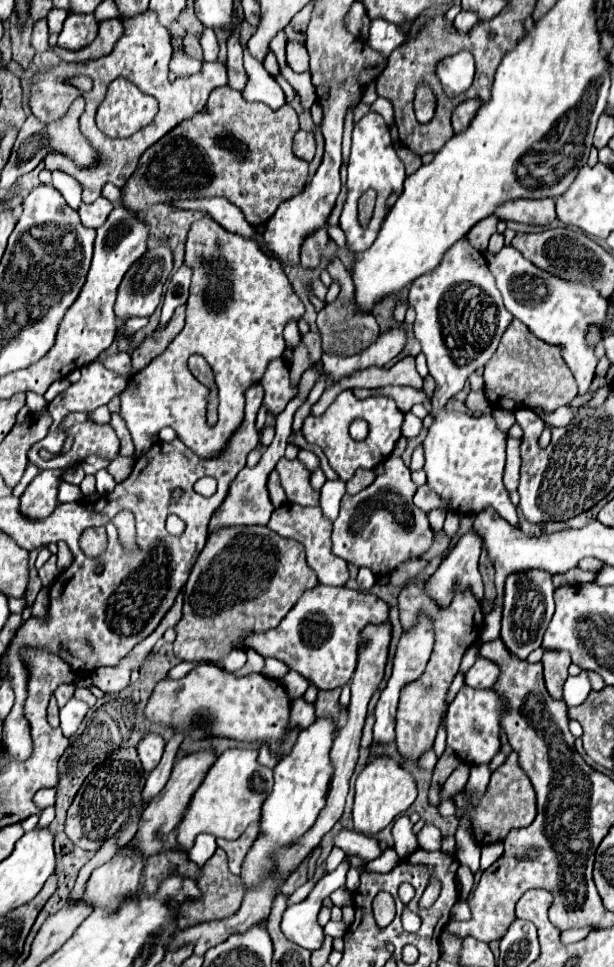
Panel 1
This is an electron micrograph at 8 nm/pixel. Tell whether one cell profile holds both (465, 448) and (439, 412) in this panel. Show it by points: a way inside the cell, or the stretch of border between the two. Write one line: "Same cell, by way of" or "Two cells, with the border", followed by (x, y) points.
Same cell, by way of (462, 452)

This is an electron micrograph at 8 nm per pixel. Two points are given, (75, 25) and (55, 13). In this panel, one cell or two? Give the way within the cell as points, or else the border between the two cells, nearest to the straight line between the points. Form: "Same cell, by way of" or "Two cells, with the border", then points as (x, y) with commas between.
Two cells, with the border (57, 36), (60, 34), (60, 32), (62, 32), (64, 22), (70, 14)

